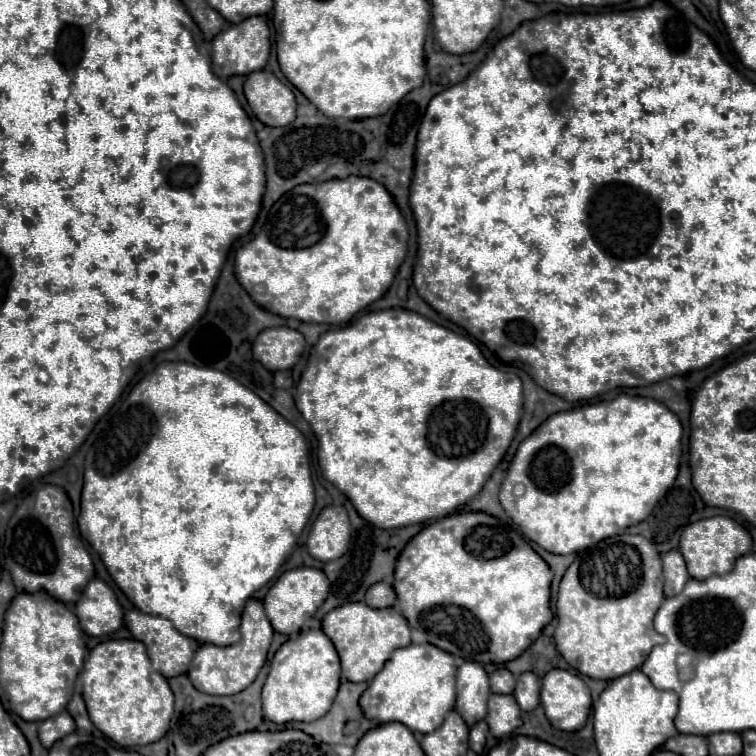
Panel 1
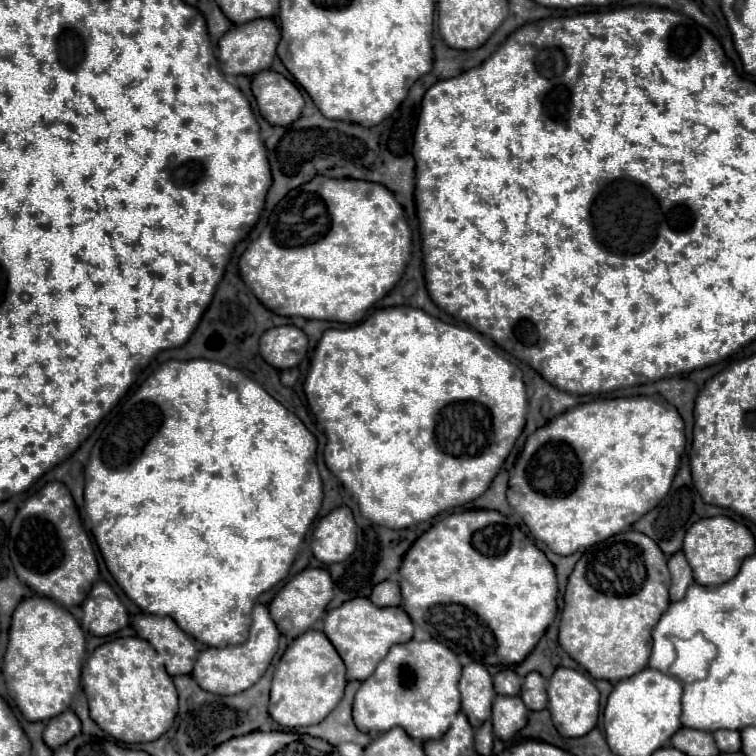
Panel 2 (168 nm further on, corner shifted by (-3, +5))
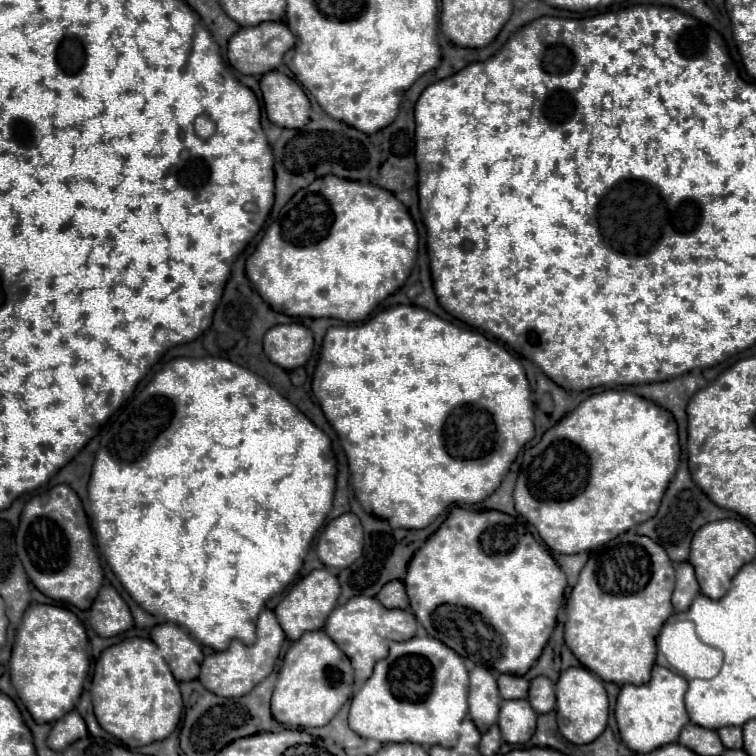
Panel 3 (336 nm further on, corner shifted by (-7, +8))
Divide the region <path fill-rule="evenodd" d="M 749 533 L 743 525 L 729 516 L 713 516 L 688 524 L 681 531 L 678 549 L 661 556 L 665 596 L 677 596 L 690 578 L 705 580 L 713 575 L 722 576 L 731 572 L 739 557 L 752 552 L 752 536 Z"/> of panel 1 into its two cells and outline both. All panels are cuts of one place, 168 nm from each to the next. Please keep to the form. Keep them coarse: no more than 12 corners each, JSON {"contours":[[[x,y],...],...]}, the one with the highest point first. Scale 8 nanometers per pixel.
{"contours":[[[729,516],[692,522],[678,550],[690,578],[726,575],[752,536]],[[678,549],[661,557],[664,594],[677,596],[690,580]]]}

